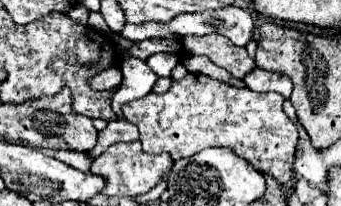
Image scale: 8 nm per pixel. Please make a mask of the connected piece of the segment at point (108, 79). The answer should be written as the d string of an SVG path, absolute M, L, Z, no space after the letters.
M119 65L110 66L110 68L98 72L88 82L90 82L90 88L94 88L94 90L112 90L112 88L118 88L120 82L122 82L121 67Z

